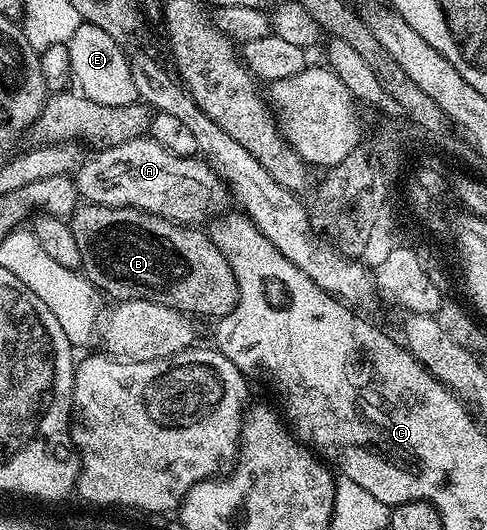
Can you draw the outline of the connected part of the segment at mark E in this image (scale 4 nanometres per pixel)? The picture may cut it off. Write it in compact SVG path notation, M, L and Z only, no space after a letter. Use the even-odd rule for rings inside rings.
M82 21L74 31L67 48L70 54L72 77L78 82L78 89L83 96L97 102L98 105L105 106L128 107L139 100L132 78L132 63L128 56L126 58L120 41L112 38L111 34L106 33L99 26Z

